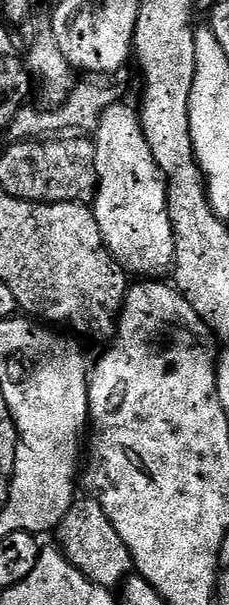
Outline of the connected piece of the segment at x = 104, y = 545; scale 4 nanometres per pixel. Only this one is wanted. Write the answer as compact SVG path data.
M92 497L76 498L72 502L65 519L55 530L59 547L63 555L75 569L81 570L85 576L103 588L118 588L124 578L134 570L132 556L128 547L121 540L121 535L113 528L104 508Z

